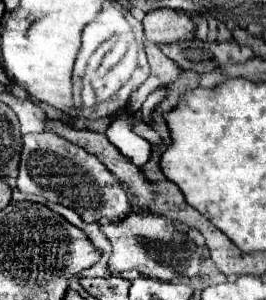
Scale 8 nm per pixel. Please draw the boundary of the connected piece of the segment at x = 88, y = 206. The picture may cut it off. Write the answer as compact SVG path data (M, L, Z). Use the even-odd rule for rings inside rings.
M52 131L24 135L20 175L16 183L22 193L42 195L50 203L72 207L84 223L120 223L132 211L126 189L106 169L106 165L100 163L98 157L86 153L82 147L66 141Z

